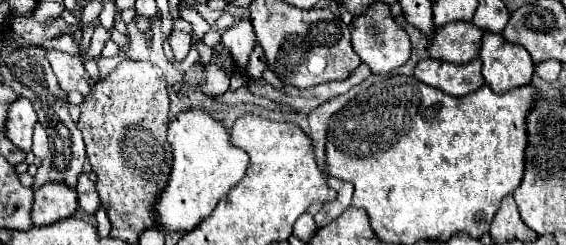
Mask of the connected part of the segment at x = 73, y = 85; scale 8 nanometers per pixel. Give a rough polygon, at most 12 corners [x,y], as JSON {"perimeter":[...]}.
{"perimeter":[[49,50],[47,58],[65,92],[91,90],[77,56]]}

